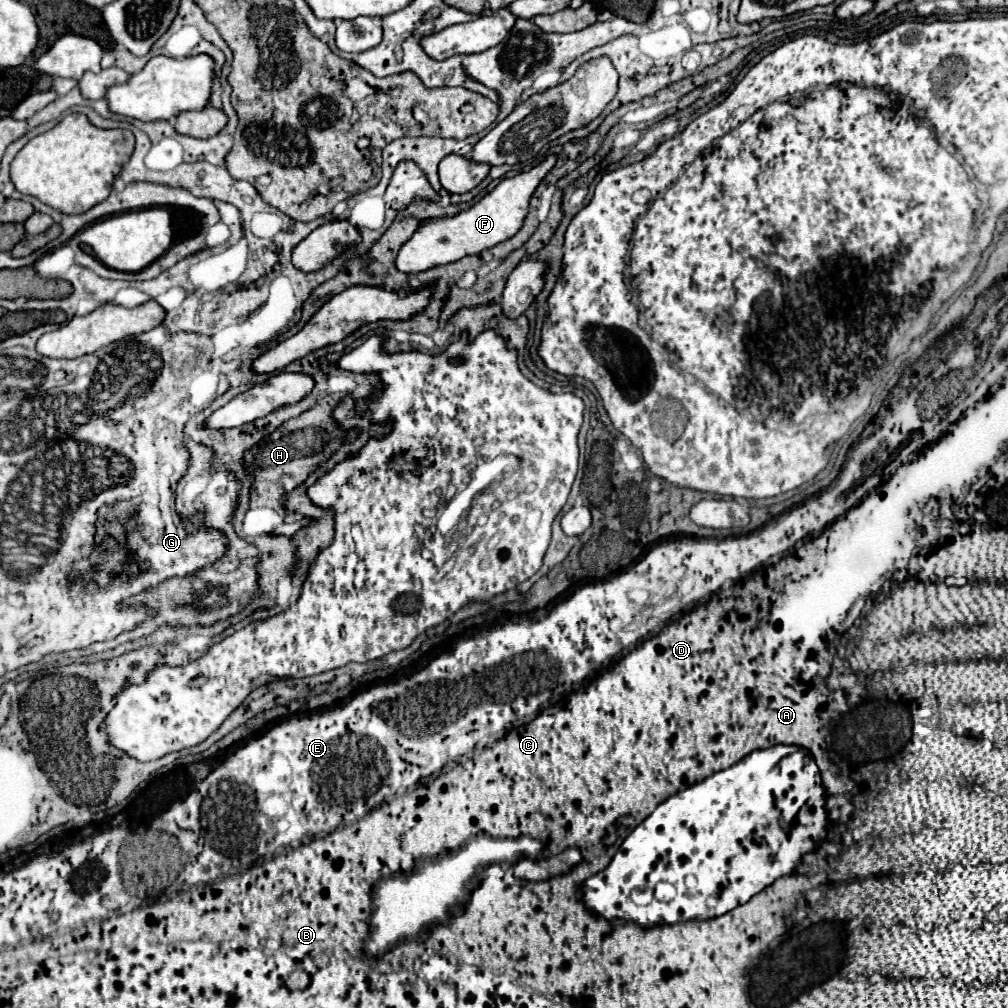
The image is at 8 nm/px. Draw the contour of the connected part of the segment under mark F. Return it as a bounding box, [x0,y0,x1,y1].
[394,155,556,273]

